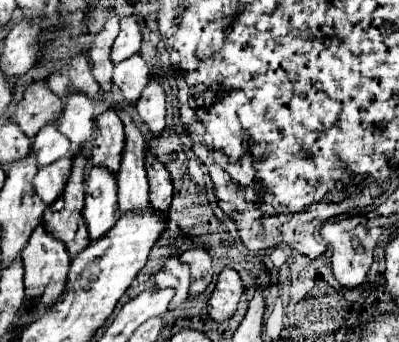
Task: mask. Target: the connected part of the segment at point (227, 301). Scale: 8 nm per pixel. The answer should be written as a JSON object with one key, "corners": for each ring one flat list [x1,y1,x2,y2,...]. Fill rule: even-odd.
{"corners":[[226,266,218,274,216,288,214,288,214,292,212,292,210,300,208,300,208,314,216,322,228,320,236,312,236,306,240,302,242,292,244,292,244,284,242,284,238,272]]}

